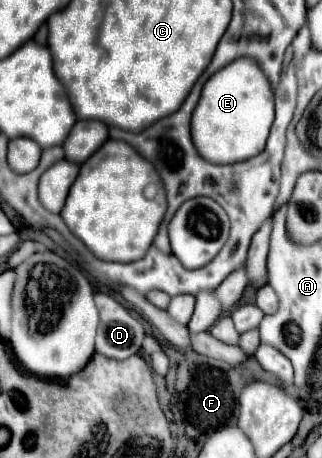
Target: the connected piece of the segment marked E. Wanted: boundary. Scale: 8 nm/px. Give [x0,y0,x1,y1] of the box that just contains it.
[191,59,275,165]

